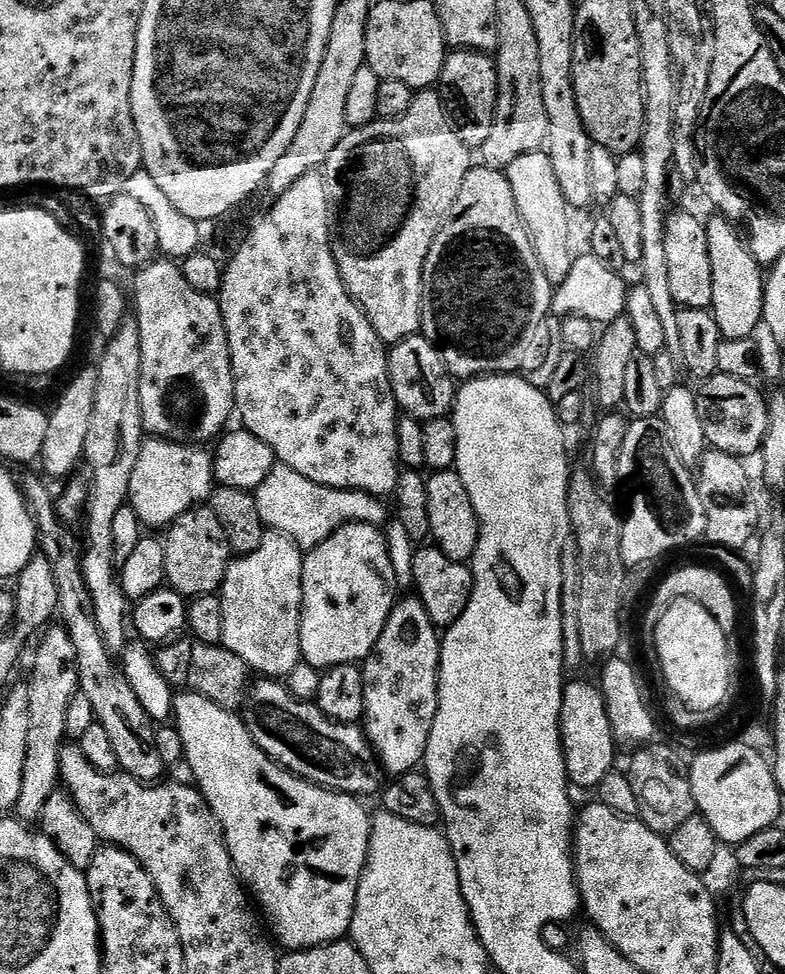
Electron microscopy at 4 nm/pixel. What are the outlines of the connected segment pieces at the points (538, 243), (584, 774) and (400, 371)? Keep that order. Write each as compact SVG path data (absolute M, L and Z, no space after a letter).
M547 151L531 152L522 154L522 158L514 158L506 175L514 190L514 202L518 202L518 214L530 234L534 254L538 254L542 274L546 274L546 278L554 286L559 286L566 282L566 274L570 274L574 251L572 252L572 224L568 221L570 209L562 194L562 186L558 186L554 165L551 164Z
M569 679L562 694L560 737L566 758L569 781L580 788L599 789L602 778L617 767L616 748L618 741L612 734L610 718L606 710L604 694L595 683Z
M422 334L391 345L388 352L388 377L392 383L392 393L396 395L397 405L415 420L423 422L439 416L448 416L456 403L458 388L454 377L444 365L439 350Z

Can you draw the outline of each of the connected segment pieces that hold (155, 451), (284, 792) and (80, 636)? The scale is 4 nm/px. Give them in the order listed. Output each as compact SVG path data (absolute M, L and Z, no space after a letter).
M159 438L145 439L134 474L130 474L128 491L128 504L138 514L141 525L148 527L149 524L164 530L191 508L203 505L216 484L213 459L213 453L204 446L177 444Z
M181 691L174 700L174 726L182 734L184 743L184 760L192 767L191 779L195 787L206 798L210 810L218 818L218 822L224 831L224 841L230 850L232 864L236 868L236 875L240 877L245 889L253 897L260 899L264 912L268 915L268 924L272 927L271 935L278 941L279 947L284 950L303 950L306 948L321 948L324 944L333 944L335 940L345 939L349 935L352 919L354 918L354 906L360 879L366 866L368 847L370 846L370 834L372 833L372 816L363 808L361 801L346 792L334 792L331 788L322 788L319 784L311 784L310 781L294 775L286 768L281 768L276 761L271 760L266 753L254 742L254 738L248 732L243 719L235 711L229 711L221 705L216 705L210 698L204 697L194 691Z
M28 476L22 480L22 487L24 498L36 523L39 551L48 559L48 565L54 570L54 582L58 582L58 616L59 619L64 619L61 620L63 627L68 629L70 642L74 642L74 654L78 654L79 691L84 692L86 698L90 698L90 706L94 706L97 724L102 726L102 730L106 730L106 735L114 745L119 771L145 782L159 781L163 777L160 775L166 772L166 766L156 753L157 725L146 714L146 710L142 710L130 682L126 682L124 669L114 659L113 653L108 651L98 630L90 592L80 570L82 552L78 547L78 540L76 548L75 538L64 533L66 528L56 513L54 492L48 489L49 481L44 480Z

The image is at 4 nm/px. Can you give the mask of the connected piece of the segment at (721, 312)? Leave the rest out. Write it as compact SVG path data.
M716 214L712 221L707 221L706 227L710 246L710 274L714 276L714 298L710 309L712 317L718 322L723 339L749 338L756 327L761 327L764 318L765 273L761 264L753 258L745 237L733 221Z

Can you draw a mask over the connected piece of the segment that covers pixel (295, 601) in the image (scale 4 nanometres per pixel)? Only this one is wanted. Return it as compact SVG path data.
M269 531L264 537L262 546L258 546L258 550L254 550L245 556L236 556L229 563L226 574L224 575L224 585L219 590L219 598L222 602L222 634L224 639L222 644L225 648L229 648L234 654L238 654L243 662L246 662L253 673L259 674L264 678L287 678L290 670L294 670L294 666L298 666L302 662L300 654L300 612L304 608L304 587L302 586L302 578L304 577L304 557L305 553L297 546L297 544L284 536L281 532Z

